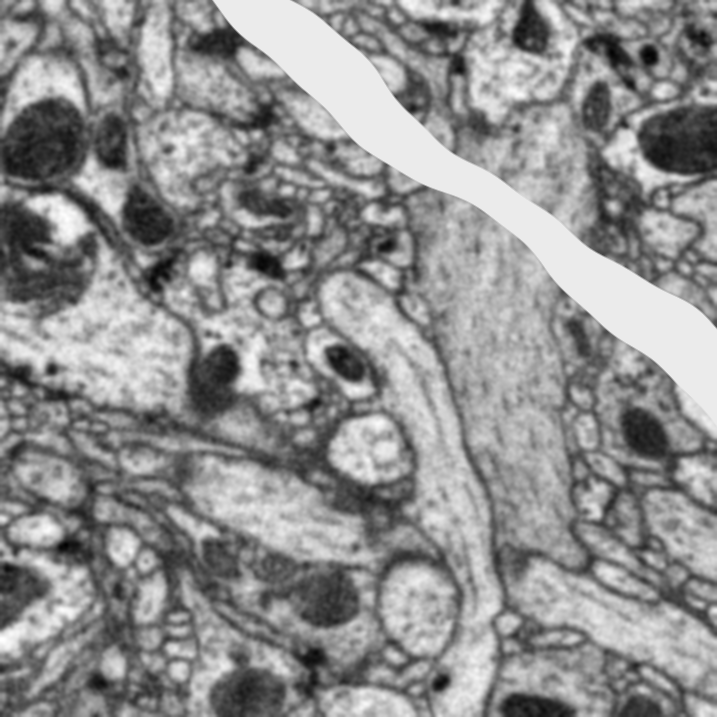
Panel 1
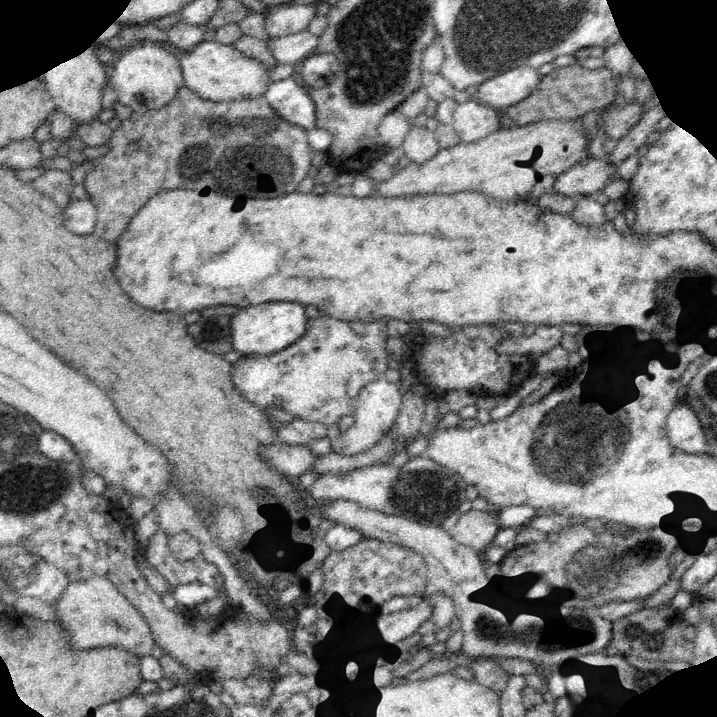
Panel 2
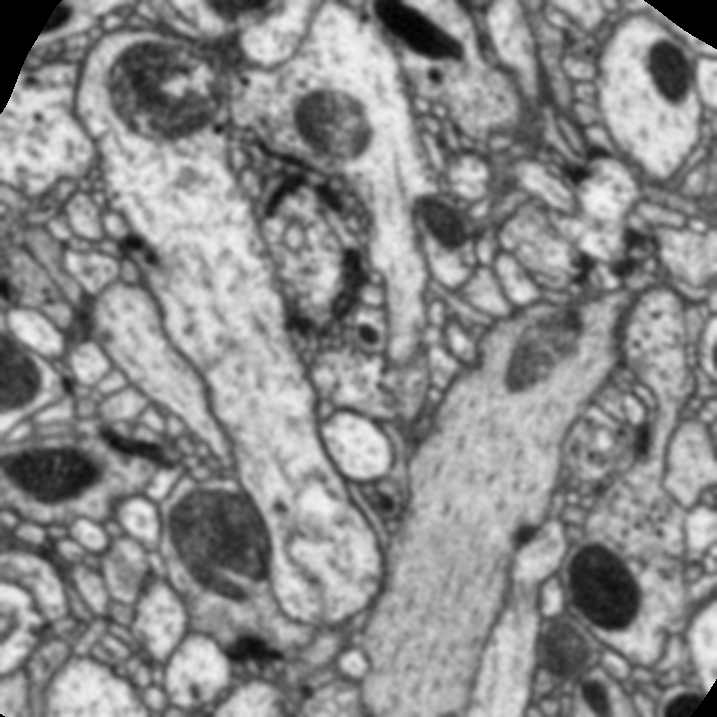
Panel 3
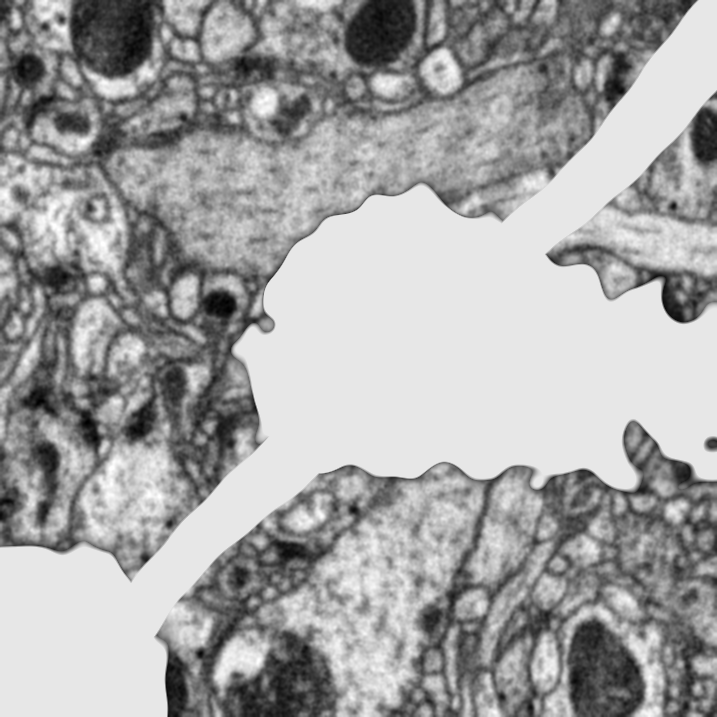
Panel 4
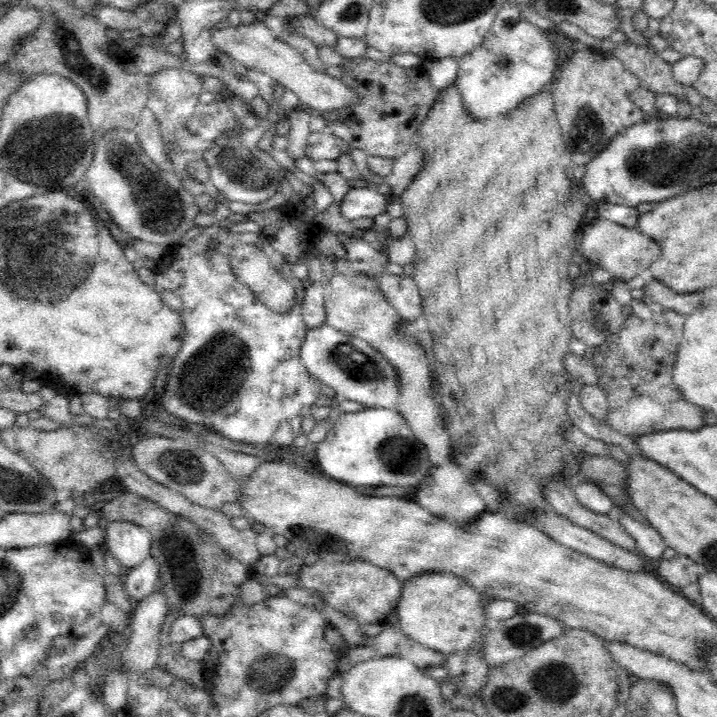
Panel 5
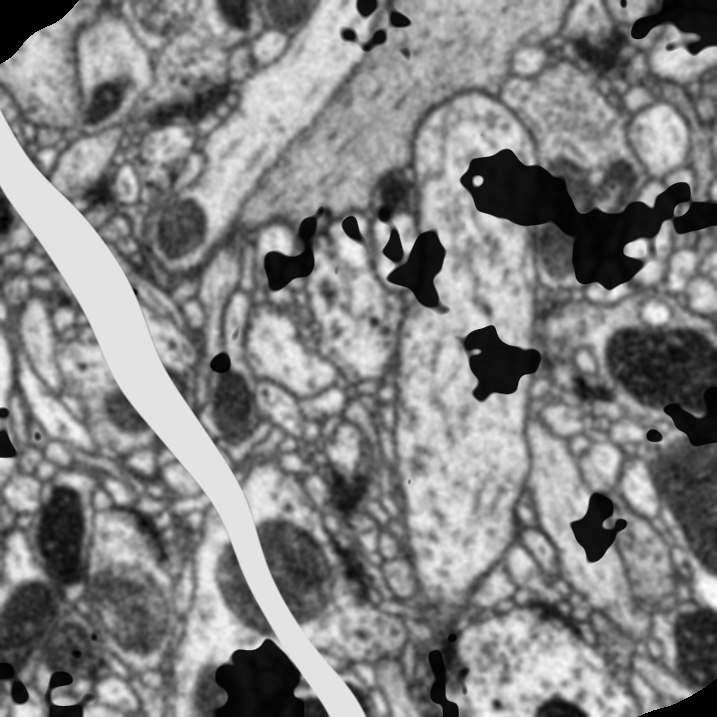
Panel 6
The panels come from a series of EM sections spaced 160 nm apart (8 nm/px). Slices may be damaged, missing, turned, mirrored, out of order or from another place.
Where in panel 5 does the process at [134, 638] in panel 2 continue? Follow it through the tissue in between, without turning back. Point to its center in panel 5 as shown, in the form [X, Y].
[625, 253]

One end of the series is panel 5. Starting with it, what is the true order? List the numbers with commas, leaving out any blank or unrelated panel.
5, 1, 4, 3, 2, 6

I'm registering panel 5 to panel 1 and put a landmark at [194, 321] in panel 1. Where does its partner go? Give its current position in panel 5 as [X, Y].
[205, 308]

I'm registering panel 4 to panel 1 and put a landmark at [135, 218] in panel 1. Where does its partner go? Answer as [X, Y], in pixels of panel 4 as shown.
[231, 592]

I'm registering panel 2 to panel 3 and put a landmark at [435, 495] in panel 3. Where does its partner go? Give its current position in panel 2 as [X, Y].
[202, 370]

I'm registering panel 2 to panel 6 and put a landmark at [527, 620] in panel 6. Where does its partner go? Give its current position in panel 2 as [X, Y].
[631, 208]

